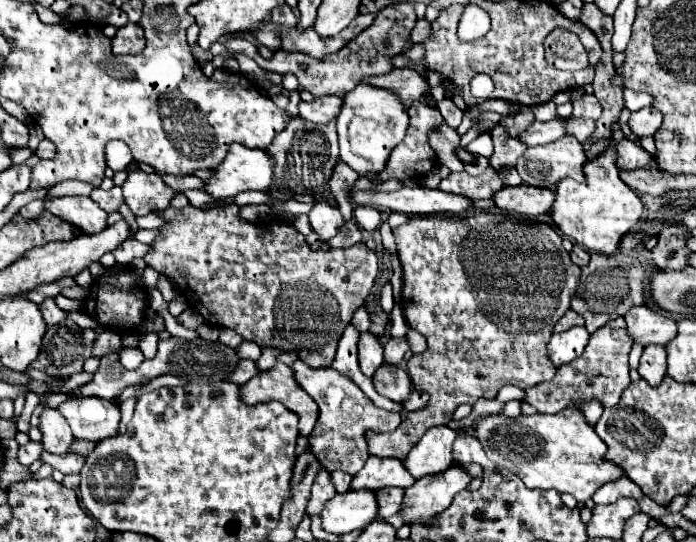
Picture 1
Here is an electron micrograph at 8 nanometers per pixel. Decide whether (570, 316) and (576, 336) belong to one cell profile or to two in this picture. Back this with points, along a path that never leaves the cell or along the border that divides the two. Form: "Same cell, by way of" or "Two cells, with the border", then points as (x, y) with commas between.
Two cells, with the border (554, 335), (568, 331), (569, 329), (571, 329), (571, 327), (574, 326), (584, 326)

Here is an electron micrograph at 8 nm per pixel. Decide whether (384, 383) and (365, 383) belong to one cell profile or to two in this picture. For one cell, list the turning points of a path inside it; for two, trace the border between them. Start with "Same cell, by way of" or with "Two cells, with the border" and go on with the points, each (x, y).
Two cells, with the border (372, 378), (375, 389), (381, 395), (403, 405)

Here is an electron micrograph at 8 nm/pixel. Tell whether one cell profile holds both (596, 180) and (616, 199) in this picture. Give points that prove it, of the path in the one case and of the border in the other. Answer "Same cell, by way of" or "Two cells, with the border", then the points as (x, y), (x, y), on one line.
Same cell, by way of (608, 188)

